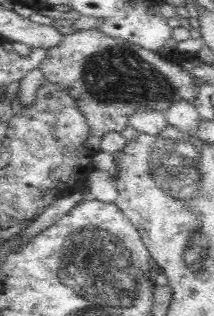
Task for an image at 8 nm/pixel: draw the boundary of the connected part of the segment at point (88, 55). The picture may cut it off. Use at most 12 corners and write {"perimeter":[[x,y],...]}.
{"perimeter":[[98,30],[37,67],[90,134],[198,98],[177,62]]}

